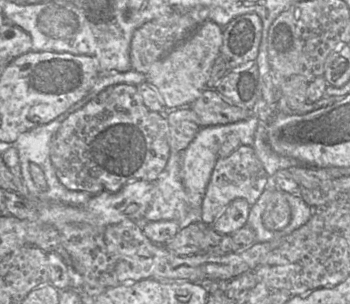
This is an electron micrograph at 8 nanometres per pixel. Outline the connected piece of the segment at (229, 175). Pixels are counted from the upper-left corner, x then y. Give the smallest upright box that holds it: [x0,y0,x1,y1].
[200,145,269,226]

